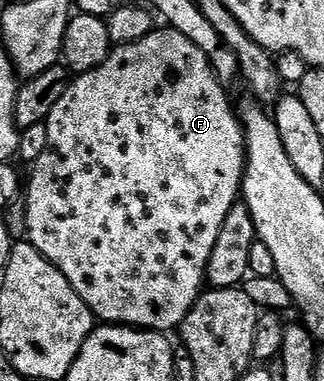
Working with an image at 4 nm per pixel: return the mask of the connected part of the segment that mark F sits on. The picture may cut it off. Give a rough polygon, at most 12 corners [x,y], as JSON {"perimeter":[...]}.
{"perimeter":[[160,26],[50,110],[26,240],[168,334],[241,199],[244,126]]}

